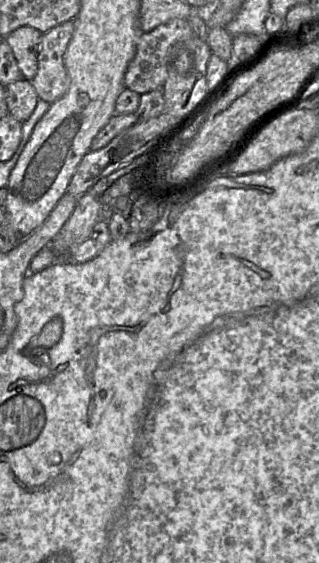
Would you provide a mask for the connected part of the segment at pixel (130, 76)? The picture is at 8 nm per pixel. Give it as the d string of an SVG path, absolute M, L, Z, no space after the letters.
M178 18L161 24L149 32L143 32L138 40L135 56L125 72L125 87L140 95L163 88L167 79L167 61L170 47L180 40L186 40L193 36L195 35L188 20Z

